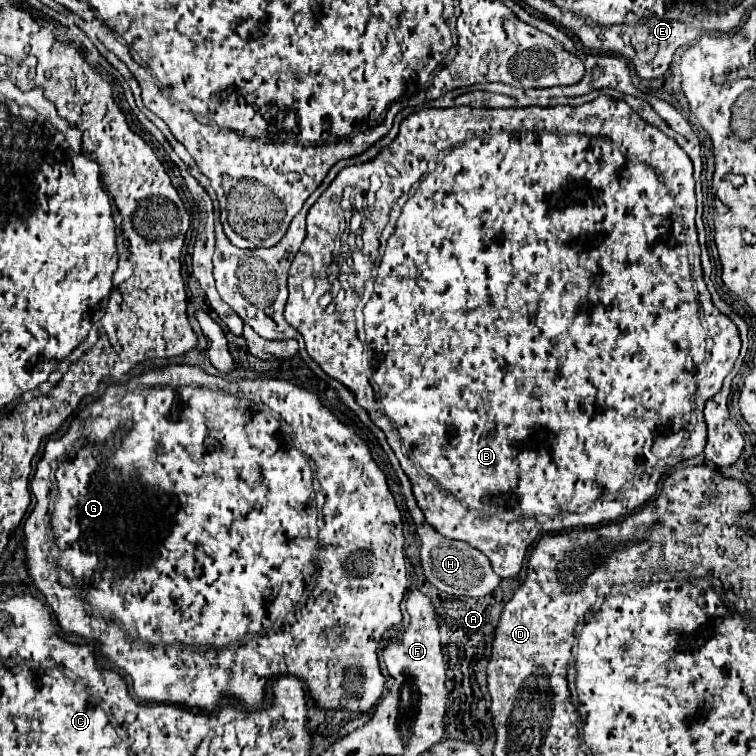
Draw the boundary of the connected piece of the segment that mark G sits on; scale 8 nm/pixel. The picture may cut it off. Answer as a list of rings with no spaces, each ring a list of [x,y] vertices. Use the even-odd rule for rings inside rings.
[[[168,365],[168,367],[166,367],[166,369],[160,369],[160,371],[148,371],[148,373],[144,373],[144,375],[140,375],[140,377],[134,377],[134,385],[140,385],[140,387],[136,387],[136,389],[134,389],[134,391],[130,391],[130,393],[126,393],[126,395],[124,395],[124,397],[122,397],[122,399],[120,399],[120,403],[116,403],[116,405],[112,405],[112,407],[106,407],[106,409],[104,409],[104,415],[100,415],[100,417],[96,417],[96,419],[94,419],[94,421],[92,421],[92,419],[88,419],[88,421],[86,421],[86,433],[84,433],[84,437],[82,437],[82,439],[78,439],[78,437],[80,437],[80,431],[78,431],[78,429],[76,429],[76,431],[70,431],[70,433],[68,433],[68,435],[66,435],[66,437],[62,437],[62,439],[55,439],[55,440],[54,440],[54,439],[49,439],[49,440],[48,440],[48,441],[47,441],[47,443],[46,443],[46,445],[45,445],[45,450],[44,450],[44,453],[43,453],[43,456],[42,456],[42,458],[41,458],[41,459],[40,459],[40,463],[37,463],[37,466],[36,466],[36,473],[34,473],[34,477],[32,477],[32,483],[30,483],[30,485],[32,485],[32,487],[34,487],[34,495],[36,495],[36,507],[34,507],[34,511],[32,511],[32,513],[30,513],[30,517],[28,517],[28,519],[26,519],[26,525],[24,525],[24,533],[26,533],[26,541],[28,541],[28,547],[26,547],[26,549],[28,549],[28,553],[26,553],[26,555],[28,555],[28,571],[30,571],[30,575],[32,575],[32,579],[34,579],[34,583],[36,583],[36,587],[38,587],[38,589],[40,589],[40,591],[42,591],[42,593],[44,593],[44,595],[46,595],[46,601],[48,601],[48,605],[50,605],[50,607],[52,607],[52,611],[54,611],[54,613],[56,613],[56,619],[58,619],[58,623],[60,623],[60,627],[62,627],[62,629],[64,629],[64,631],[68,631],[68,633],[78,633],[78,635],[82,635],[82,637],[86,637],[86,639],[90,639],[90,641],[96,641],[96,643],[98,643],[98,645],[100,645],[100,649],[102,649],[102,653],[104,653],[104,655],[106,655],[106,657],[108,657],[108,659],[110,659],[110,661],[112,661],[112,663],[114,663],[114,665],[116,665],[116,667],[120,667],[120,669],[124,669],[124,671],[126,671],[126,673],[128,673],[128,675],[130,675],[130,677],[132,677],[132,689],[134,689],[134,693],[136,693],[136,697],[138,697],[138,699],[140,699],[140,701],[142,701],[142,703],[144,703],[144,701],[154,701],[154,703],[184,703],[184,705],[190,705],[190,707],[202,707],[202,709],[214,709],[214,707],[216,707],[216,705],[218,705],[218,701],[220,701],[220,699],[222,699],[222,697],[224,697],[224,695],[230,695],[230,697],[236,697],[236,699],[238,699],[238,701],[242,701],[242,703],[244,703],[244,705],[248,705],[248,707],[260,707],[260,705],[262,705],[262,697],[264,697],[264,683],[266,683],[266,681],[268,681],[268,679],[270,679],[270,677],[272,677],[272,675],[294,675],[294,677],[298,677],[298,679],[304,679],[304,681],[306,681],[306,685],[310,685],[310,687],[312,687],[312,697],[314,697],[314,699],[316,699],[316,703],[318,703],[318,707],[320,707],[320,709],[338,709],[338,707],[340,707],[340,709],[350,709],[350,711],[358,711],[358,713],[368,713],[368,711],[370,711],[370,709],[372,709],[372,707],[374,707],[374,705],[376,705],[376,703],[378,703],[378,699],[380,699],[380,697],[382,697],[382,693],[384,693],[384,683],[386,683],[386,679],[384,679],[384,677],[382,677],[382,673],[380,673],[380,667],[378,667],[378,653],[376,653],[376,651],[378,651],[378,645],[380,645],[380,637],[382,637],[382,635],[384,635],[384,631],[386,631],[386,629],[388,629],[388,627],[398,627],[398,625],[400,625],[400,621],[402,621],[402,613],[400,613],[400,601],[402,601],[402,597],[404,597],[404,591],[406,591],[406,565],[404,565],[404,537],[402,537],[402,517],[400,517],[400,511],[398,511],[398,507],[396,507],[396,501],[394,501],[394,497],[392,497],[392,493],[390,493],[390,491],[388,491],[388,485],[386,485],[386,477],[384,477],[384,473],[382,473],[382,471],[380,471],[380,467],[378,467],[378,465],[376,465],[376,463],[374,463],[374,459],[372,459],[372,455],[370,455],[370,451],[368,451],[368,445],[366,445],[366,443],[364,443],[364,441],[362,441],[362,439],[360,439],[360,437],[358,437],[358,435],[356,435],[356,433],[354,433],[354,431],[352,431],[352,429],[350,429],[350,427],[346,427],[346,425],[342,425],[342,423],[340,423],[340,421],[338,421],[338,419],[336,419],[336,417],[334,417],[334,415],[332,415],[332,413],[330,413],[330,411],[328,411],[328,409],[326,409],[326,407],[324,407],[324,405],[322,405],[322,403],[320,403],[320,399],[318,399],[318,397],[316,397],[316,395],[314,395],[314,393],[310,393],[310,391],[306,391],[306,389],[302,389],[302,387],[296,387],[296,385],[292,385],[292,383],[290,383],[290,381],[284,381],[284,379],[272,379],[272,377],[266,377],[266,379],[246,379],[246,381],[238,381],[238,383],[236,383],[236,381],[232,381],[232,383],[228,383],[228,381],[224,381],[224,379],[220,379],[220,377],[212,377],[212,375],[208,375],[208,373],[204,373],[204,371],[202,371],[202,369],[200,369],[200,367],[190,367],[190,365]],[[74,439],[78,439],[78,441],[76,441],[76,443],[74,443],[74,445],[72,445],[72,447],[70,447],[70,457],[68,457],[68,461],[66,461],[66,463],[62,463],[62,465],[60,465],[60,467],[58,467],[58,471],[56,471],[56,487],[58,487],[58,501],[56,501],[56,505],[54,505],[54,515],[52,515],[52,529],[54,529],[54,535],[56,535],[56,537],[58,537],[58,539],[56,539],[56,541],[58,541],[58,547],[60,547],[60,559],[58,559],[58,561],[60,561],[60,563],[56,563],[56,569],[58,569],[58,571],[54,571],[54,563],[50,563],[50,511],[48,511],[48,505],[50,505],[50,479],[46,479],[46,475],[50,475],[50,472],[52,472],[52,469],[51,469],[51,466],[50,466],[50,462],[52,462],[52,461],[53,461],[53,460],[57,460],[57,459],[60,459],[60,460],[62,460],[62,459],[63,459],[63,458],[64,458],[64,457],[65,457],[65,455],[66,455],[66,445],[70,445],[70,443],[72,443],[72,441],[74,441]],[[316,555],[320,555],[320,575],[318,575],[318,579],[316,579],[316,585],[314,585],[314,589],[312,589],[312,593],[310,593],[310,599],[308,599],[308,601],[306,601],[306,605],[304,605],[304,607],[302,607],[302,609],[298,609],[298,611],[294,611],[294,607],[296,607],[296,605],[298,605],[298,601],[300,601],[300,599],[302,599],[302,595],[304,595],[304,589],[306,589],[306,585],[308,585],[308,583],[310,583],[310,579],[312,579],[312,575],[314,575],[314,569],[316,569]],[[292,611],[294,611],[294,613],[296,613],[296,621],[294,621],[294,623],[292,623],[292,625],[288,625],[288,623],[286,623],[286,619],[288,619],[288,615],[290,615],[290,613],[292,613]]]

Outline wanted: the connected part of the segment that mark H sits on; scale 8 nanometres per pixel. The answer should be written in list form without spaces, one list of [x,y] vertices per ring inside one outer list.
[[[402,469],[396,475],[402,483],[402,495],[406,497],[406,505],[408,505],[408,511],[412,515],[412,521],[416,523],[416,533],[418,533],[418,539],[420,539],[420,561],[422,561],[426,581],[430,585],[434,585],[442,595],[448,595],[448,597],[474,597],[474,599],[478,599],[478,597],[490,595],[498,587],[500,577],[492,571],[488,557],[484,553],[480,553],[478,549],[470,547],[468,543],[446,539],[438,531],[434,533],[430,529],[430,525],[426,523],[424,513],[420,511],[420,507],[416,507],[408,477],[404,475]]]

